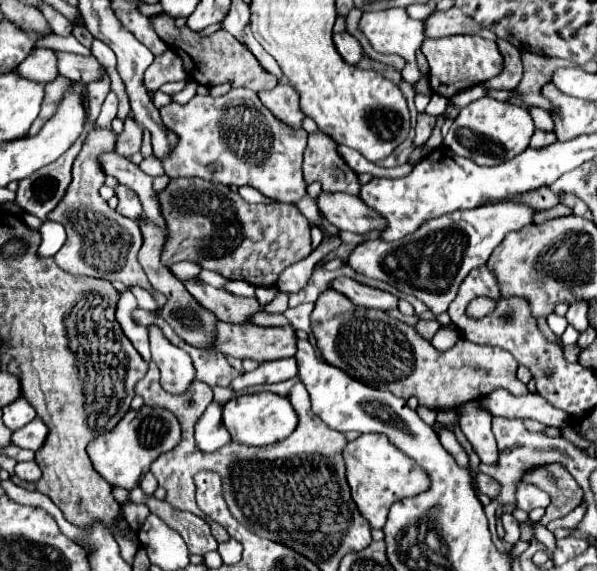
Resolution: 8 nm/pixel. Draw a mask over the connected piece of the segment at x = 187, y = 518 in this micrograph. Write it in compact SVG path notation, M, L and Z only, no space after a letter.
M139 486L129 492L129 502L147 504L151 512L159 514L167 524L171 524L171 528L181 532L191 554L205 554L205 552L217 550L217 540L211 536L209 524L203 518L199 518L191 512L173 510L170 504L158 500L153 495L148 496Z

